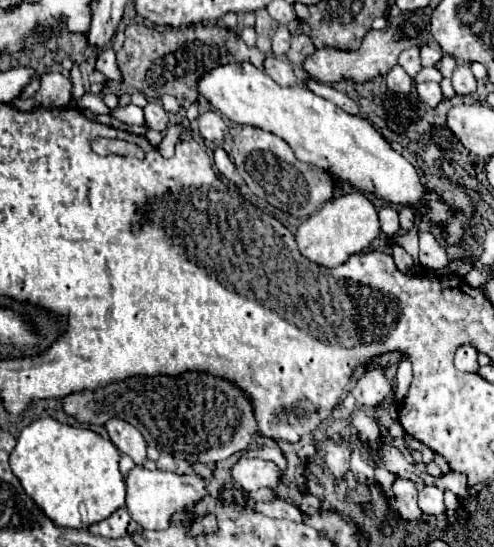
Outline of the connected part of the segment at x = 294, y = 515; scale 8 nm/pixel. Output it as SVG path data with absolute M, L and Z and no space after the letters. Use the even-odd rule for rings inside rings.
M275 500L275 502L269 502L269 504L255 504L253 506L255 512L263 512L271 518L285 518L285 520L293 520L293 522L303 522L305 520L305 514L289 504L289 502L283 502L283 500Z

